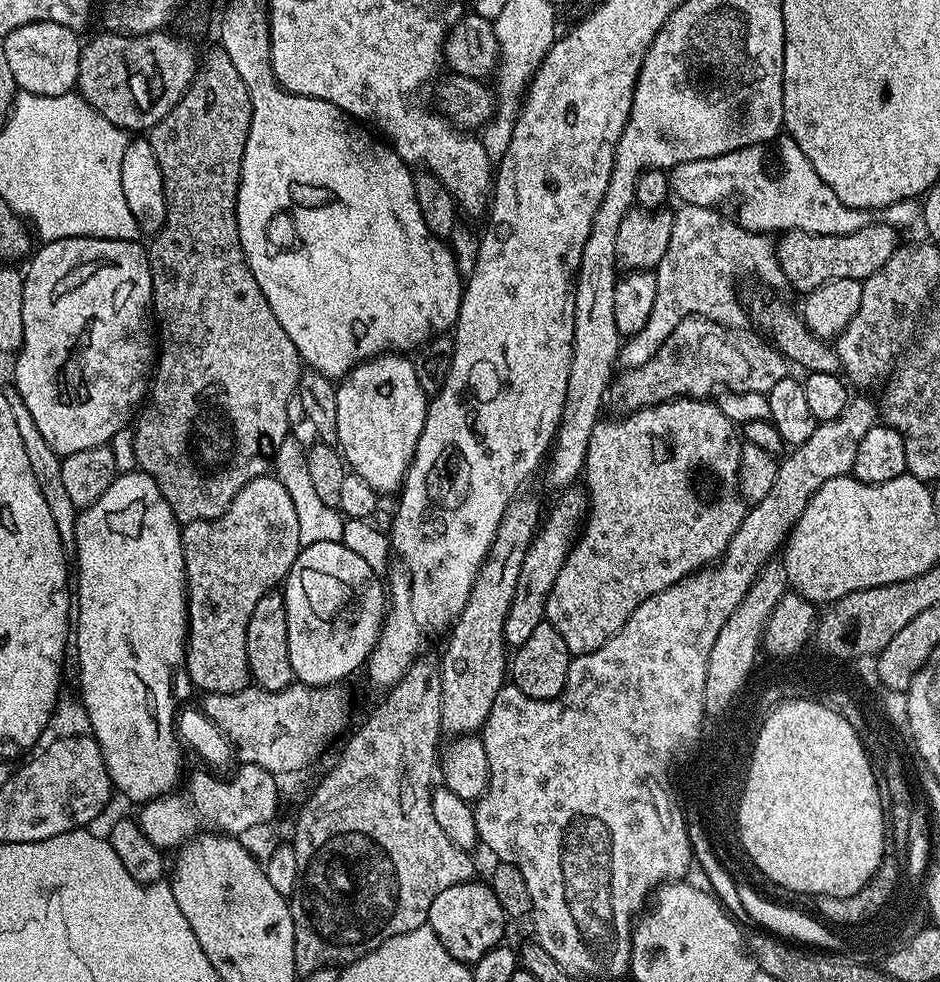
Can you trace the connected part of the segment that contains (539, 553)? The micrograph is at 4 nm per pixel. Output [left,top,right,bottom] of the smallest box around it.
[504,486,588,650]

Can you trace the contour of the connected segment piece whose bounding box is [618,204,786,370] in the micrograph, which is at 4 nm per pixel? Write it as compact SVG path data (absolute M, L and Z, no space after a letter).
M685 204L677 209L672 218L670 246L666 246L662 262L654 269L658 282L654 308L650 310L646 324L621 343L618 361L621 369L631 370L650 362L674 326L691 316L704 316L727 328L741 327L746 320L746 308L736 297L739 276L757 276L772 288L785 287L771 235L746 230L735 219L724 220L723 211L714 208Z

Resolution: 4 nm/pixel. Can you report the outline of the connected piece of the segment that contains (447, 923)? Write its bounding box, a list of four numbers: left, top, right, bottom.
[427,883,506,965]

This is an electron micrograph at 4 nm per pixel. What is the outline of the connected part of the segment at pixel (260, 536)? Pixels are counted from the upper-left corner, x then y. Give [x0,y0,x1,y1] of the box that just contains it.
[180,475,300,694]

